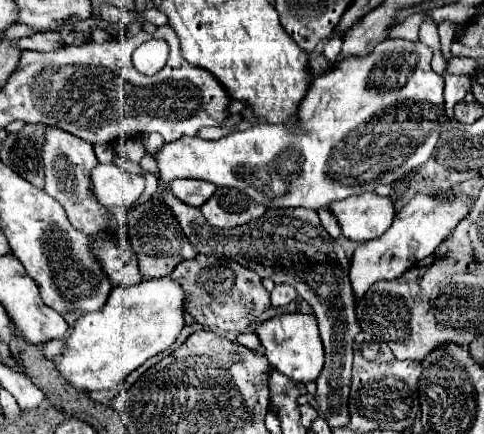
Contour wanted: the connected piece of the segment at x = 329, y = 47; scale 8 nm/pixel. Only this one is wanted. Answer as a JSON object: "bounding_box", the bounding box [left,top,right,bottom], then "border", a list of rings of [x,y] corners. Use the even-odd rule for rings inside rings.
{"bounding_box":[323,36,343,62],"border":[[[333,36],[333,38],[329,38],[329,40],[325,42],[325,48],[323,48],[323,56],[325,56],[325,60],[327,60],[327,62],[335,62],[335,60],[339,58],[339,52],[341,52],[341,44],[343,44],[343,40],[339,40],[337,36]]]}

